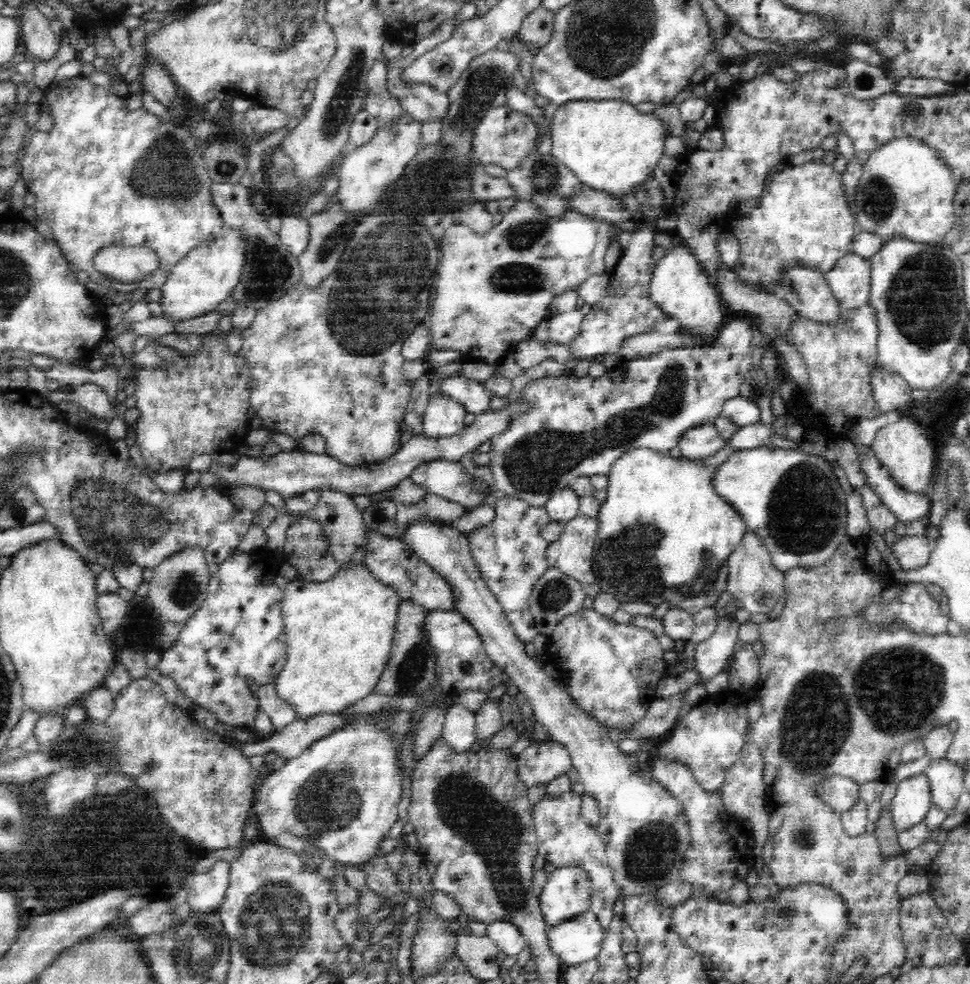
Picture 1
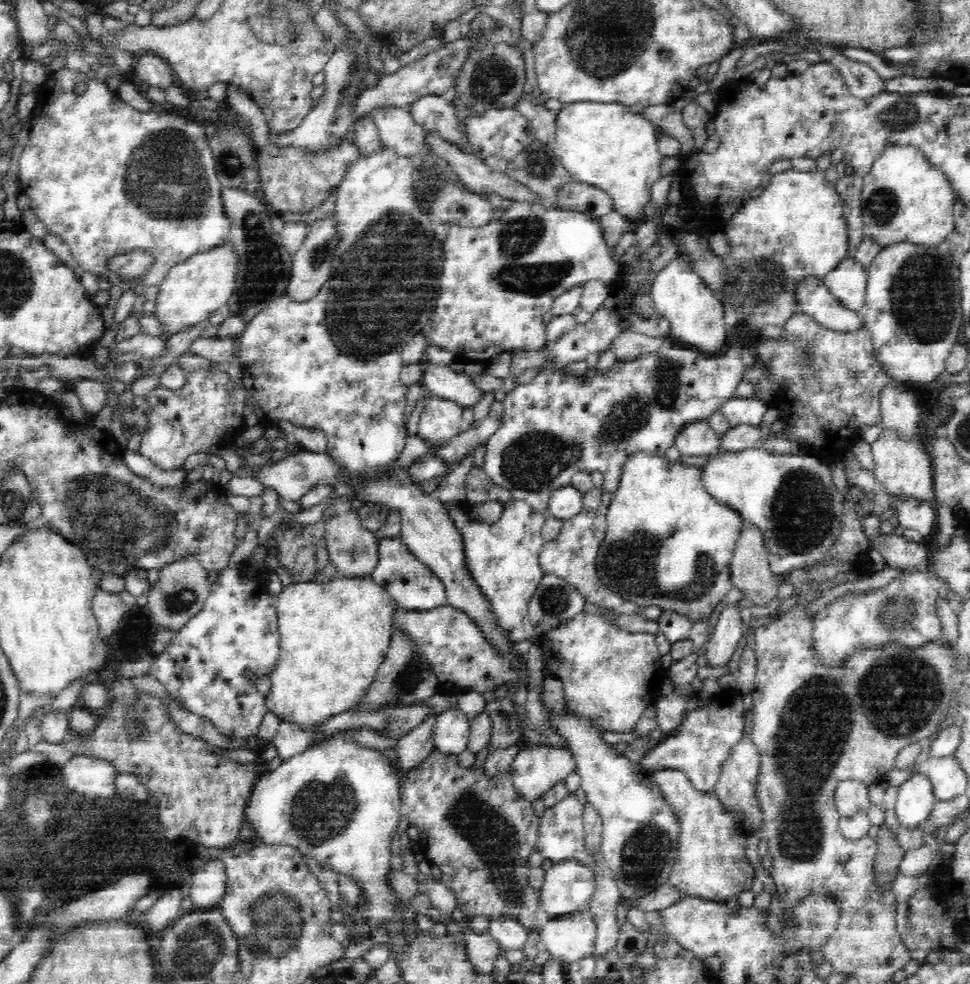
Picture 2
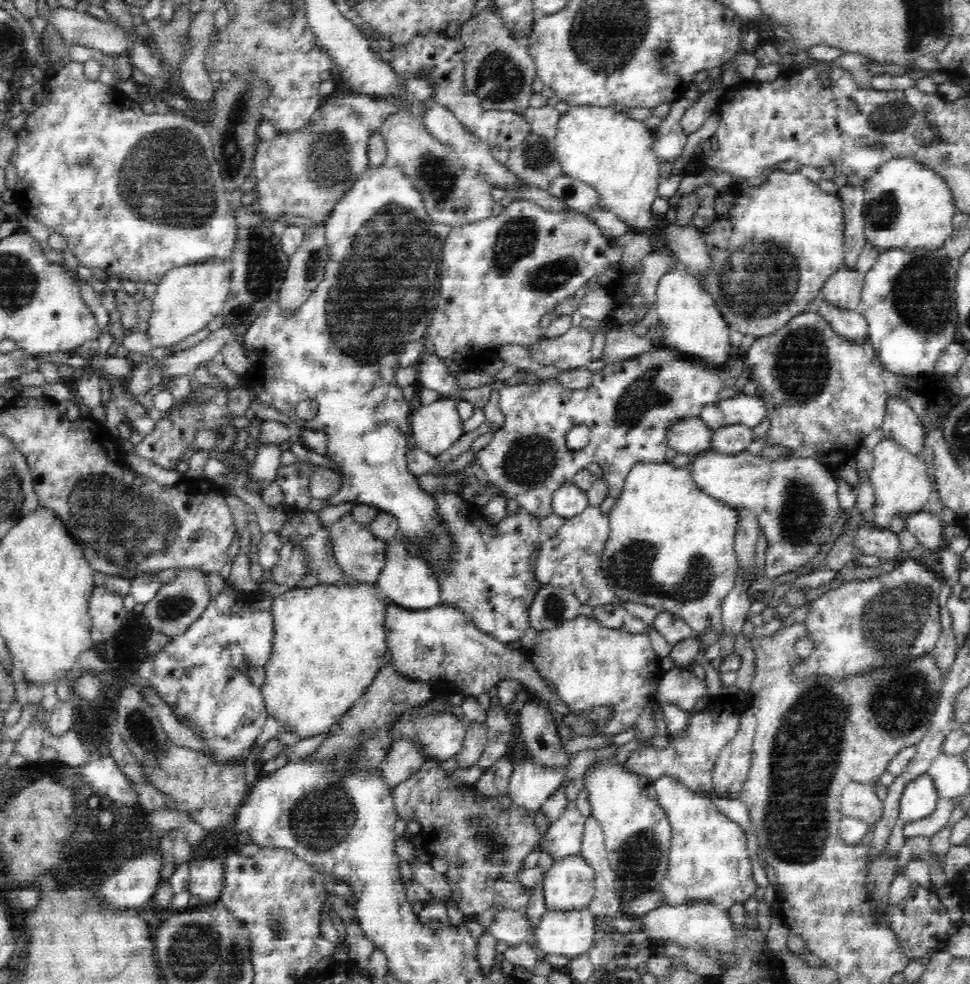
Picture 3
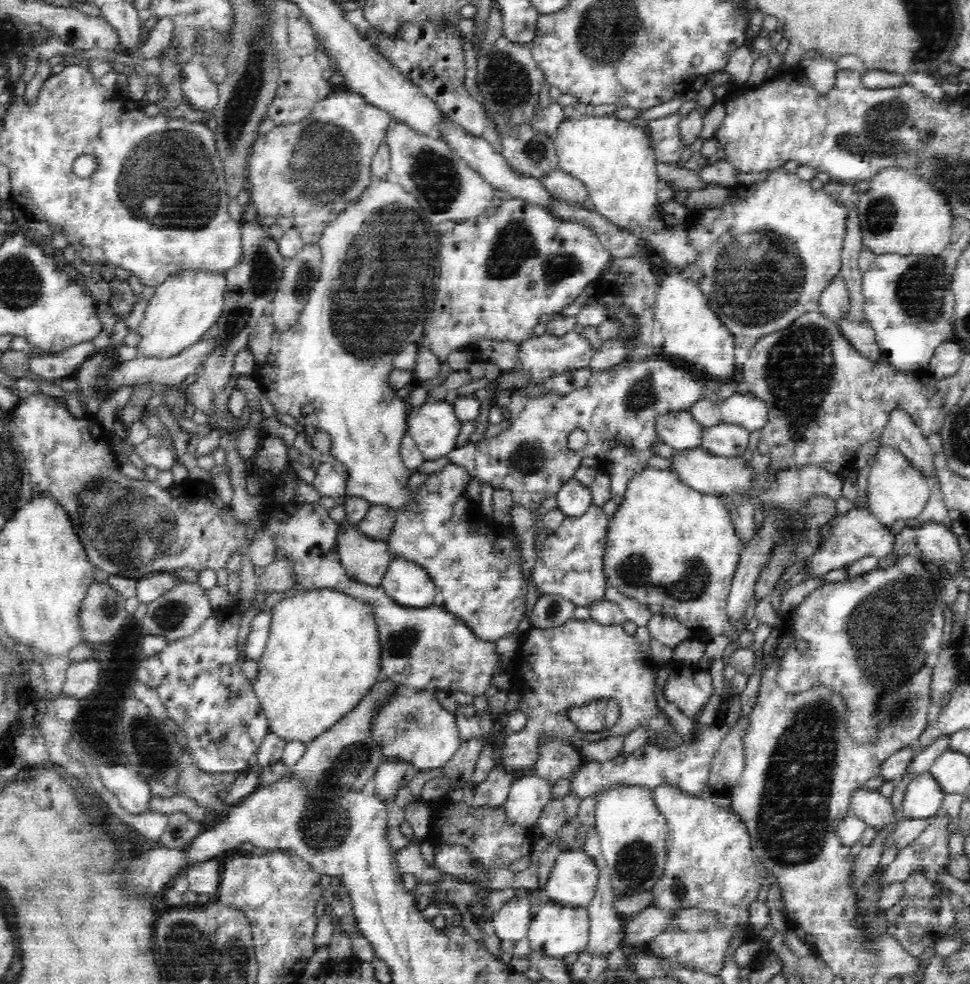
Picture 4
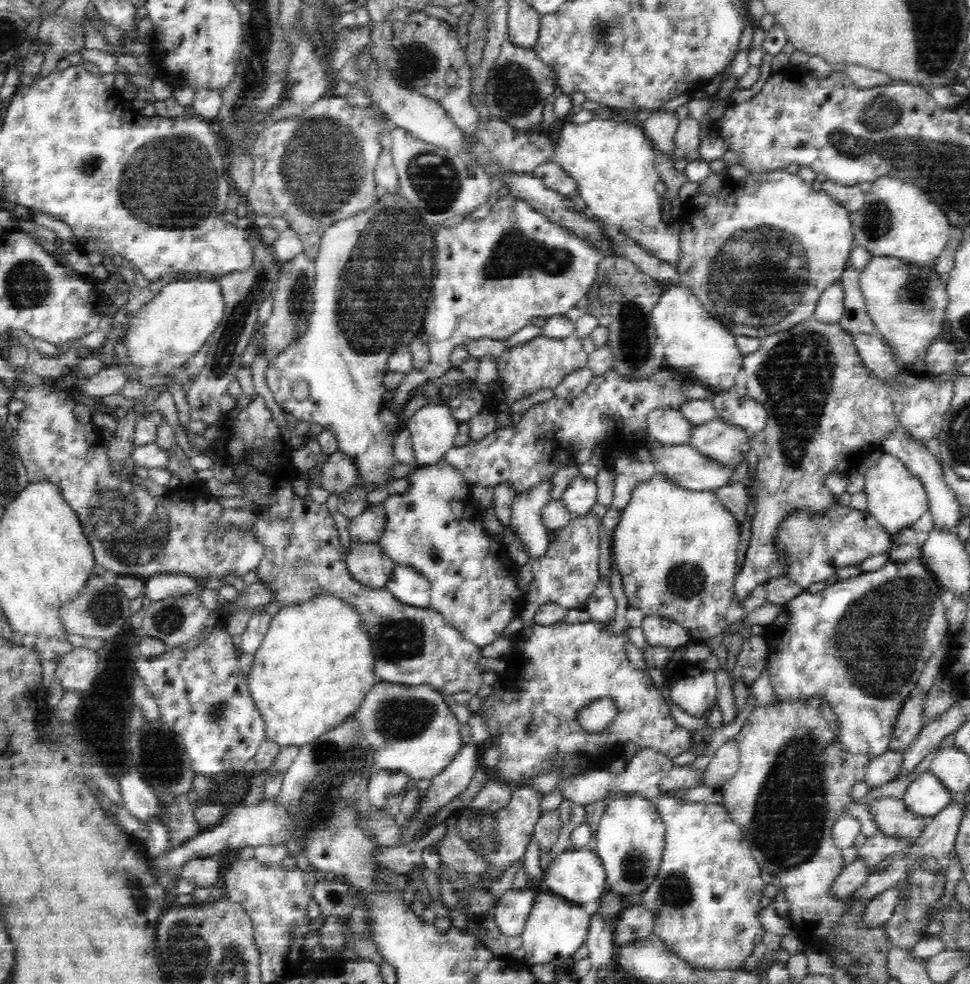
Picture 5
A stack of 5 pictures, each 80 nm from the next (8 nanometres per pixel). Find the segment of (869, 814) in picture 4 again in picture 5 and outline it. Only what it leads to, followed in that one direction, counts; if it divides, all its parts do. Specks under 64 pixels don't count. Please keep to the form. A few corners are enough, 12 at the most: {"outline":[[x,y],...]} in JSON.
{"outline":[[862,797],[872,822],[884,834],[917,837],[927,818],[906,811],[896,797]]}

